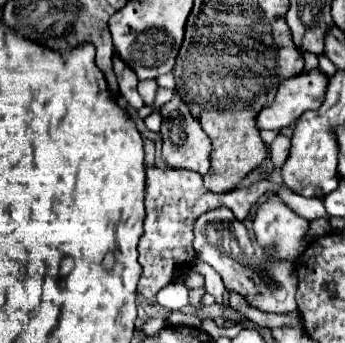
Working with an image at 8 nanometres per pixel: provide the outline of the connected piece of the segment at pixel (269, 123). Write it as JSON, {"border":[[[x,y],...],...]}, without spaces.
{"border":[[[310,69],[282,81],[276,93],[276,103],[266,107],[258,115],[258,127],[260,129],[290,127],[304,111],[318,109],[322,105],[326,87],[328,77],[320,73],[320,69]]]}

